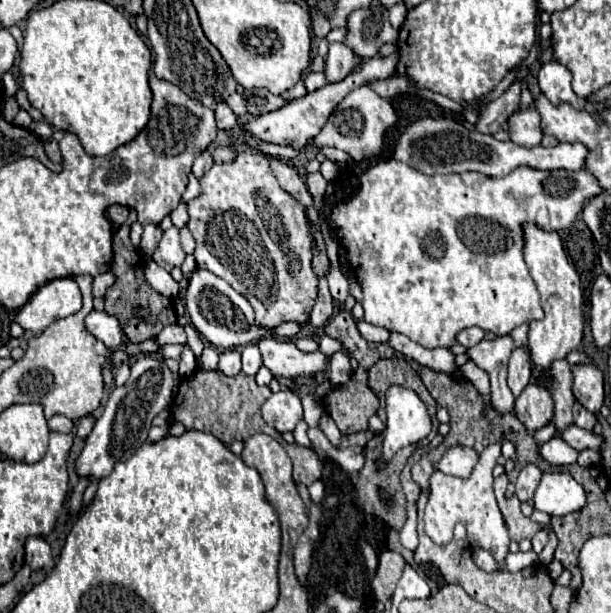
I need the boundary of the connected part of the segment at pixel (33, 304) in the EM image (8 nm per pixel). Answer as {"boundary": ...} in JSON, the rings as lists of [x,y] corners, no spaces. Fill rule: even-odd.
{"boundary":[[[60,277],[42,285],[32,299],[18,311],[16,323],[34,333],[42,333],[56,319],[78,313],[82,295],[72,277]]]}

